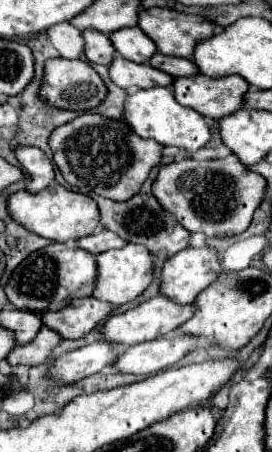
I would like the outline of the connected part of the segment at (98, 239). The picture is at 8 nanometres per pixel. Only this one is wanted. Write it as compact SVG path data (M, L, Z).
M100 229L98 233L94 235L88 235L88 237L82 237L78 241L78 247L82 249L88 249L92 255L98 255L98 253L104 253L108 249L116 249L116 247L124 247L128 241L122 239L120 235L116 233L110 233L108 229Z

